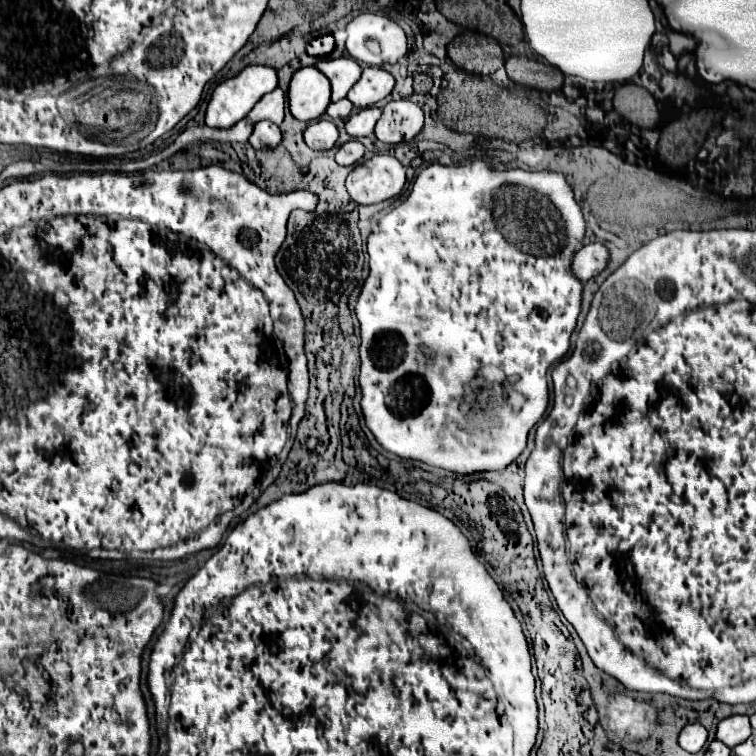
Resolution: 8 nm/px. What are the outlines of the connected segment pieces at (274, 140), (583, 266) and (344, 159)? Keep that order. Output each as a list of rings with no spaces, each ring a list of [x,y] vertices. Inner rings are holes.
[[[260,121],[254,127],[254,133],[250,137],[250,143],[254,149],[268,149],[268,147],[276,147],[282,143],[282,133],[280,127],[272,121]]]
[[[590,243],[584,245],[580,251],[574,253],[570,271],[580,281],[588,281],[596,277],[608,263],[608,249],[602,243]]]
[[[348,141],[336,151],[338,165],[356,165],[364,155],[364,145],[360,141]]]

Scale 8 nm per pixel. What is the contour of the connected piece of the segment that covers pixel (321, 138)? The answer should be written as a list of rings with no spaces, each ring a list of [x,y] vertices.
[[[316,121],[304,131],[304,141],[316,151],[330,151],[338,141],[338,127],[332,121]]]

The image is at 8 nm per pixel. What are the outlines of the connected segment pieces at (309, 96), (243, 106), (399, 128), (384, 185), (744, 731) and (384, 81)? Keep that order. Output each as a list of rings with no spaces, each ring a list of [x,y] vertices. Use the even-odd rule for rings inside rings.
[[[302,67],[294,73],[288,89],[288,105],[298,121],[314,121],[326,113],[330,101],[330,79],[316,67]]]
[[[248,65],[236,77],[220,83],[214,89],[210,103],[208,103],[208,109],[206,109],[206,125],[220,127],[220,129],[236,125],[262,99],[262,95],[274,91],[276,87],[278,87],[278,71],[276,69],[266,67],[266,65]]]
[[[398,99],[390,101],[382,109],[382,117],[376,123],[376,137],[382,143],[398,145],[404,141],[412,141],[422,131],[422,127],[424,127],[422,109],[408,99]]]
[[[374,155],[354,167],[346,179],[346,189],[358,205],[372,205],[402,193],[406,183],[404,165],[392,155]]]
[[[732,715],[720,721],[718,731],[716,731],[716,739],[720,739],[722,743],[726,743],[728,747],[736,747],[742,741],[746,741],[746,737],[750,737],[752,733],[752,725],[748,715]]]
[[[364,67],[360,81],[350,89],[348,99],[354,103],[356,109],[372,107],[374,103],[386,99],[396,85],[396,79],[380,69],[380,67]]]

